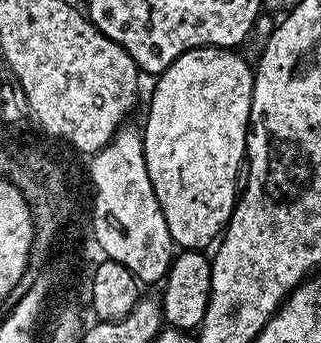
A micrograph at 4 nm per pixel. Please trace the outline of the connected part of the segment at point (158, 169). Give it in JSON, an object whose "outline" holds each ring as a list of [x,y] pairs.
{"outline":[[[202,46],[196,50],[187,50],[169,68],[154,79],[155,91],[151,94],[151,103],[147,106],[147,123],[141,126],[143,135],[143,155],[145,156],[145,168],[149,172],[149,180],[153,184],[153,192],[157,196],[157,204],[161,204],[161,212],[165,216],[165,224],[169,228],[169,236],[176,247],[184,250],[202,250],[208,249],[207,245],[214,243],[227,228],[227,221],[235,210],[237,201],[237,186],[235,190],[235,181],[240,181],[241,167],[245,162],[247,153],[247,123],[249,122],[249,112],[251,111],[251,97],[253,96],[253,84],[255,76],[252,63],[246,62],[239,55],[240,51],[235,48],[225,46]]]}

